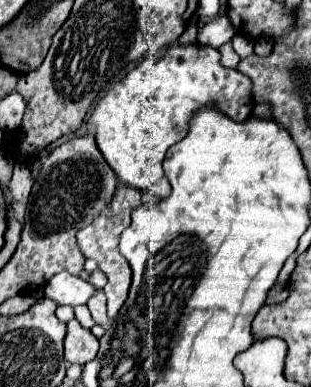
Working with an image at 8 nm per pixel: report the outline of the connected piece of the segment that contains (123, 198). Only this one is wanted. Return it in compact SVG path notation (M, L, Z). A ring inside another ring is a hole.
M118 186L116 192L114 192L114 198L112 202L92 220L92 224L84 226L76 238L78 238L78 246L82 250L82 254L86 258L94 258L98 268L106 274L108 282L104 286L104 294L108 298L108 318L116 318L118 310L122 308L122 304L126 302L128 298L128 286L130 286L130 280L132 280L132 270L126 262L126 258L122 258L122 254L118 252L118 238L120 238L120 232L128 226L130 222L130 214L134 208L146 204L146 202L154 202L154 194L148 194L144 190L136 190L136 188L128 188L128 186Z

